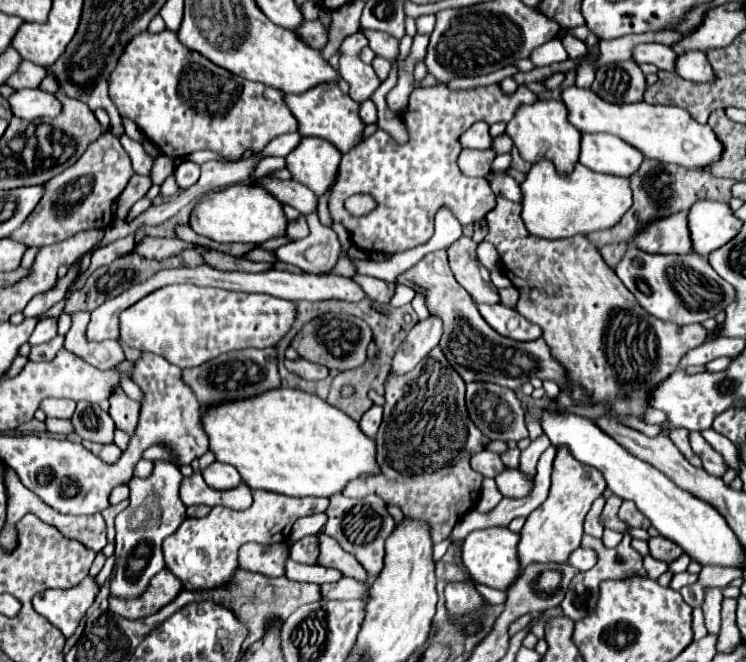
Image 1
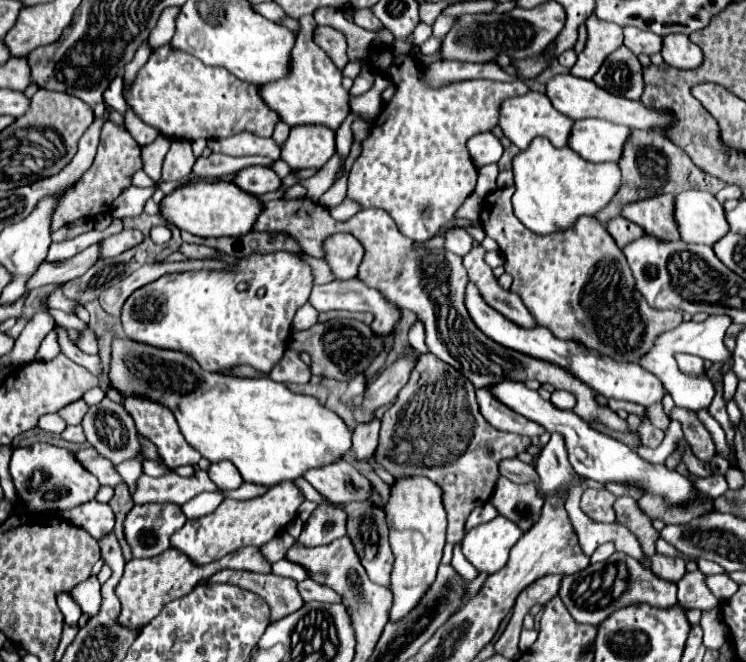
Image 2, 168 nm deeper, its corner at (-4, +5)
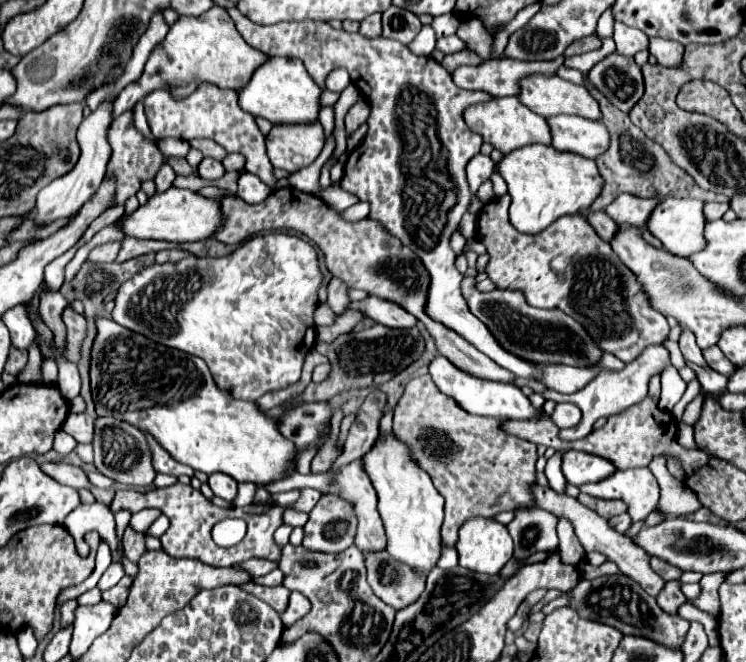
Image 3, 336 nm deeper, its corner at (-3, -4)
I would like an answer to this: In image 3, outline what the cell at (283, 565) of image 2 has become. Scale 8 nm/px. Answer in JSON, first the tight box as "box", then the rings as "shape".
{"box":[255,568,283,586],"shape":[[[275,568],[275,570],[271,570],[269,574],[255,578],[255,582],[257,582],[257,584],[263,584],[263,586],[279,586],[279,584],[283,582],[283,574],[281,574],[279,568]]]}

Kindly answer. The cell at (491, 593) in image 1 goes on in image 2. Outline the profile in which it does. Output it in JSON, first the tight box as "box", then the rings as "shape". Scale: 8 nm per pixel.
{"box":[450,543,478,581],"shape":[[[456,543],[454,545],[454,555],[452,555],[452,563],[450,563],[454,569],[456,569],[456,573],[464,579],[464,581],[474,581],[476,577],[478,577],[478,569],[464,557],[464,553],[462,553],[462,543]]]}

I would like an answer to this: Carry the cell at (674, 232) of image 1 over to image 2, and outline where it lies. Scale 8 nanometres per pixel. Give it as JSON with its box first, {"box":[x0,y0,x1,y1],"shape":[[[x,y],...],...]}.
{"box":[624,195,678,241],"shape":[[[674,195],[650,197],[624,207],[624,219],[640,225],[648,235],[660,241],[678,241],[678,225],[674,219]]]}

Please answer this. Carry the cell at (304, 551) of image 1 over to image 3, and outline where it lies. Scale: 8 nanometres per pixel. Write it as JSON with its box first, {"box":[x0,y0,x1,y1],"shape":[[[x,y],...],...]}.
{"box":[303,494,357,552],"shape":[[[323,494],[309,512],[303,546],[319,552],[343,552],[353,546],[357,514],[353,504],[337,494]]]}

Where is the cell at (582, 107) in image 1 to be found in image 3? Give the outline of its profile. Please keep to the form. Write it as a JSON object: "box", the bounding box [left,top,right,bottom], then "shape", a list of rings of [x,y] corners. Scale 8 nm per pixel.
{"box":[519,74,599,120],"shape":[[[531,74],[519,82],[519,88],[519,100],[543,118],[575,114],[599,120],[599,104],[583,84],[573,84],[559,76]]]}

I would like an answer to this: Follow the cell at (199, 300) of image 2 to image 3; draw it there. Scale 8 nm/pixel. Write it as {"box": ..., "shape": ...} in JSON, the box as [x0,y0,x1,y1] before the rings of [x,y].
{"box":[111,232,323,402],"shape":[[[273,232],[273,234],[257,234],[253,238],[249,238],[243,246],[239,246],[237,250],[233,250],[231,254],[227,256],[221,256],[221,258],[203,258],[203,256],[195,256],[195,254],[189,254],[187,258],[179,260],[179,262],[167,262],[167,264],[151,264],[143,270],[139,270],[135,274],[135,278],[129,278],[125,280],[117,294],[115,294],[115,308],[111,312],[111,318],[115,322],[119,322],[121,326],[127,326],[129,330],[135,330],[139,334],[145,334],[147,338],[159,342],[159,344],[165,344],[169,348],[177,348],[177,350],[183,350],[187,354],[193,354],[193,356],[199,356],[207,362],[209,370],[211,370],[211,376],[215,380],[215,384],[229,392],[235,400],[249,400],[249,402],[255,402],[259,396],[263,396],[265,392],[271,392],[271,390],[281,390],[281,388],[287,388],[291,384],[295,384],[301,376],[301,368],[303,368],[303,360],[305,356],[311,352],[313,344],[315,344],[315,322],[313,322],[313,312],[319,304],[319,286],[321,286],[321,280],[323,280],[323,274],[319,270],[319,262],[317,262],[317,252],[315,248],[297,238],[297,236],[291,236],[291,234],[283,234],[283,232]]]}

